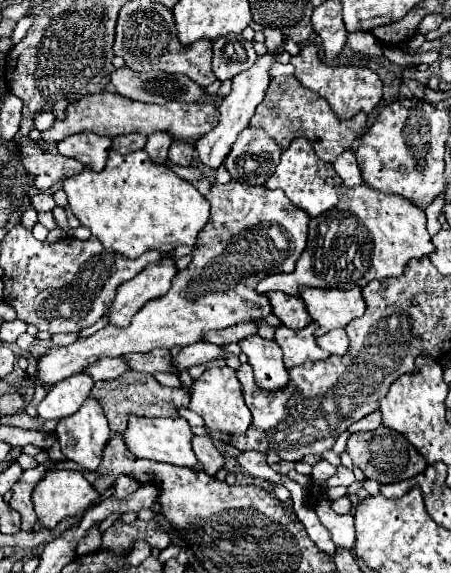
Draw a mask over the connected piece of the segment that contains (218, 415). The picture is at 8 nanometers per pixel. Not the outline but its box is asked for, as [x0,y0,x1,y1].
[189,367,251,437]

